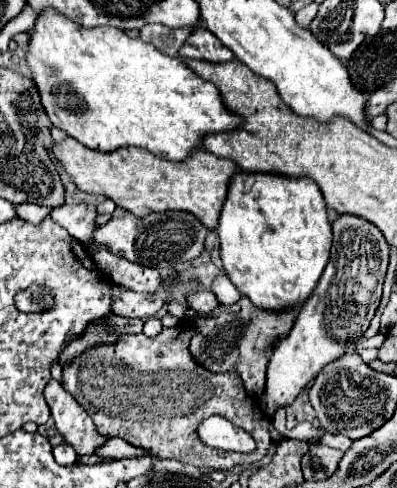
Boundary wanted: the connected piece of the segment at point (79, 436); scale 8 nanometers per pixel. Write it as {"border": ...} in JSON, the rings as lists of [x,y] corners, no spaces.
{"border":[[[56,379],[48,381],[44,397],[56,421],[56,429],[60,431],[64,441],[74,447],[78,455],[96,453],[96,449],[108,441],[108,437],[96,431],[84,407],[80,407],[80,403]]]}

